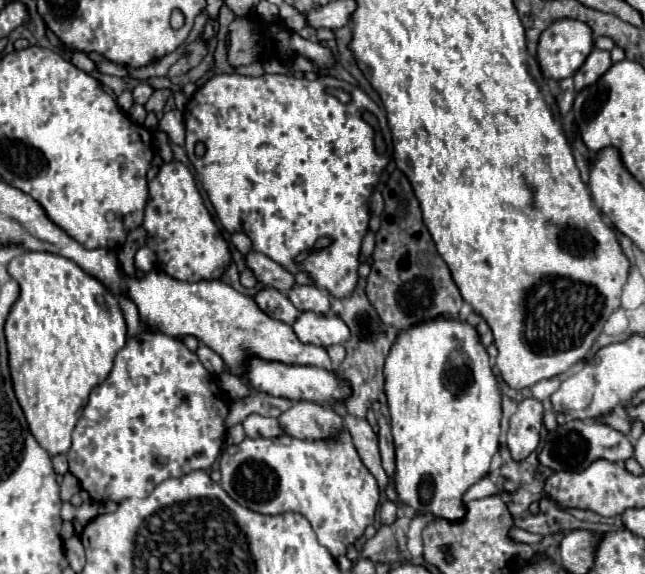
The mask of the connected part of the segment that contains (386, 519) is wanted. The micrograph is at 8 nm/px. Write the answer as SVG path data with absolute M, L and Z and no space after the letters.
M390 500L382 502L380 520L382 520L382 524L392 524L396 520L396 504L394 502L390 502Z

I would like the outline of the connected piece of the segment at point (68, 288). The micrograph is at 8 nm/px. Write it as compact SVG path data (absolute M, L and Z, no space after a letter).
M23 250L10 260L8 274L20 284L20 298L12 306L4 326L16 398L38 444L50 456L64 454L70 450L70 434L84 406L84 396L104 382L112 370L116 352L126 344L126 320L118 306L118 298L100 280L86 274L64 256Z

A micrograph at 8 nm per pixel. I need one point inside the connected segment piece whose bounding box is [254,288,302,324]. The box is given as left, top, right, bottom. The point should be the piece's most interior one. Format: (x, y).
(274, 303)

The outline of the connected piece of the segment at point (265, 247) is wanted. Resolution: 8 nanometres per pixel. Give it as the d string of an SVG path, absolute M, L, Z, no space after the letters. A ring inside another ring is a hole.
M218 74L210 78L194 96L188 100L184 108L184 118L186 118L186 154L196 172L202 178L202 186L208 192L208 198L222 222L222 226L234 234L234 232L244 232L252 240L252 248L260 254L266 254L280 266L284 266L288 272L298 274L306 272L310 280L320 286L322 290L328 290L334 298L350 298L356 282L358 282L358 266L360 266L360 248L362 248L362 238L366 236L369 227L370 211L368 200L372 196L374 186L378 184L378 176L382 170L388 166L392 158L392 134L386 124L386 114L384 110L378 108L378 104L358 86L348 84L344 80L338 80L334 76L318 76L314 80L308 78L296 78L296 76L286 76L286 74L262 74L262 76L240 76L240 74ZM204 144L204 154L196 152L196 146ZM328 236L332 238L332 244L326 248L314 248L316 240ZM300 252L308 252L308 256L302 262L296 262L294 258Z

